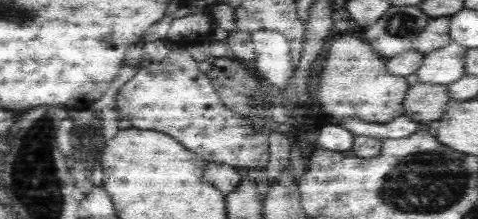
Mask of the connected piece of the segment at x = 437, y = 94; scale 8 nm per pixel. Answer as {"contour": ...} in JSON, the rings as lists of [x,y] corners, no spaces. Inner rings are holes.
{"contour":[[[418,82],[409,86],[408,95],[404,99],[404,113],[420,123],[438,121],[448,109],[448,87],[444,85],[428,85]]]}

